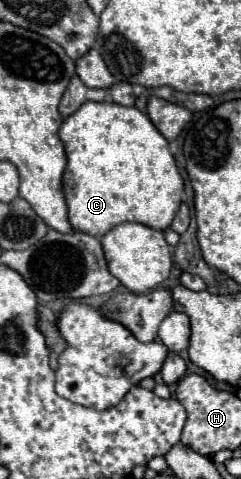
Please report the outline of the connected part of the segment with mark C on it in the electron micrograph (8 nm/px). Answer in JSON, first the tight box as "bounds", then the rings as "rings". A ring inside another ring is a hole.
{"bounds":[58,101,184,237],"rings":[[[86,101],[76,113],[64,119],[58,135],[64,143],[68,161],[62,175],[62,193],[68,205],[68,221],[76,231],[102,237],[112,227],[126,221],[142,223],[158,231],[170,227],[182,201],[184,181],[168,149],[168,141],[158,133],[146,113],[118,103]]]}

